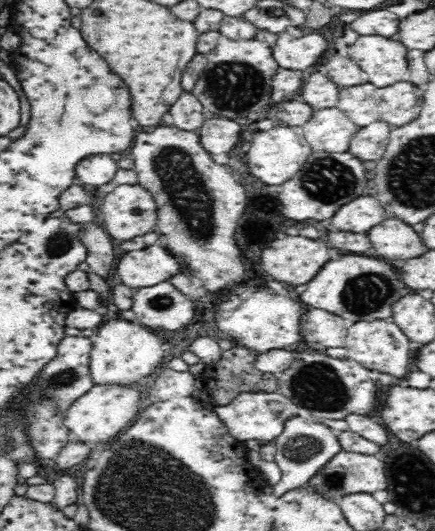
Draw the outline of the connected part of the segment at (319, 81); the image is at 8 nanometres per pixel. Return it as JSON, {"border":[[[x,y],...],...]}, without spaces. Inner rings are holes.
{"border":[[[320,71],[312,72],[301,89],[303,101],[314,110],[337,107],[339,88]]]}

